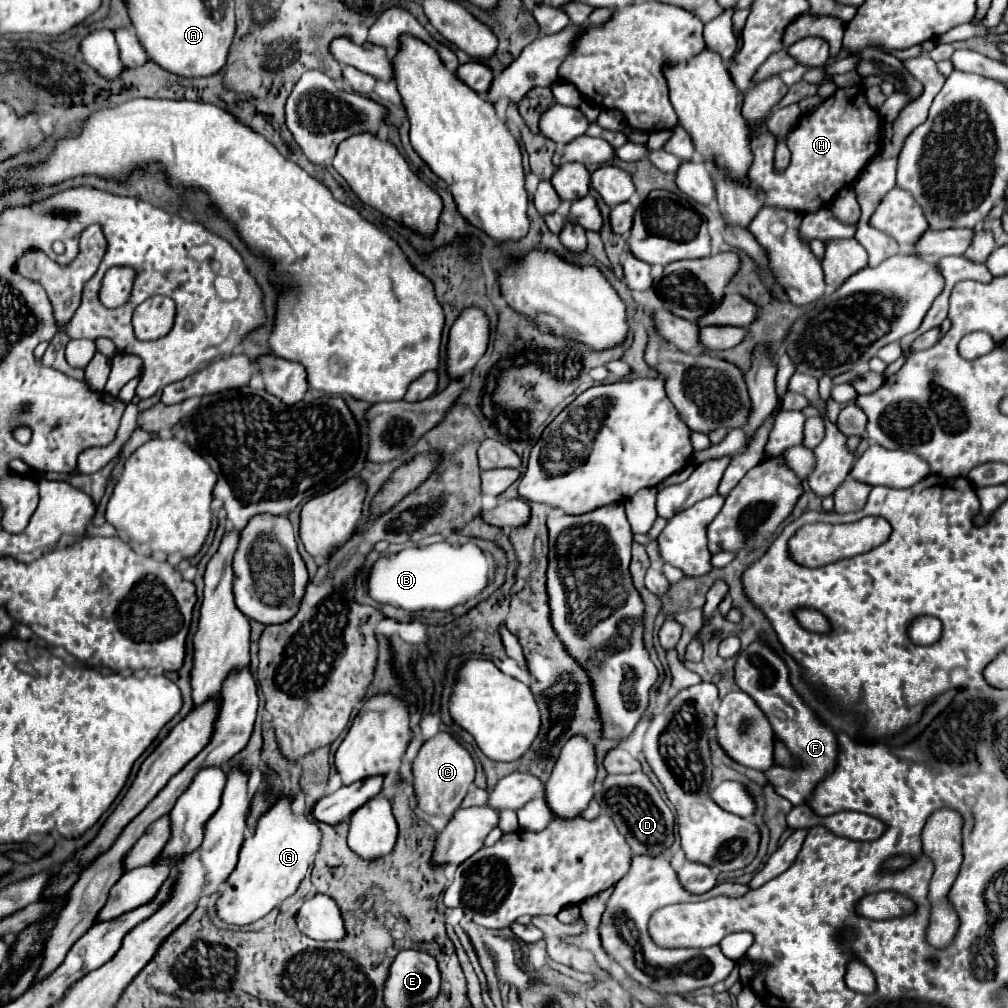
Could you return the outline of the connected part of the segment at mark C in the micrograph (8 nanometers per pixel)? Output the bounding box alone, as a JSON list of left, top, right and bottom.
[412,732,474,816]

